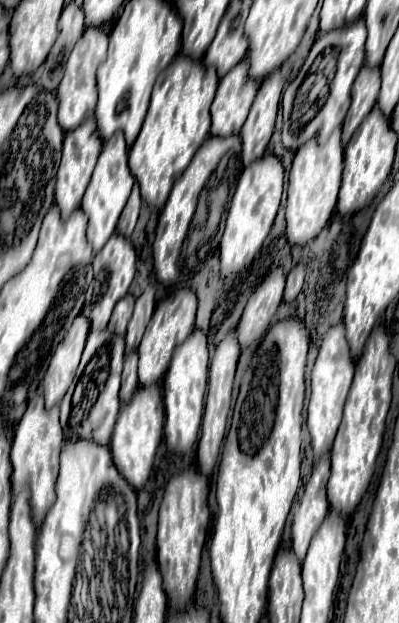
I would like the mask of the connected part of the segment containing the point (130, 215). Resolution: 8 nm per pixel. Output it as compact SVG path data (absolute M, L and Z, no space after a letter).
M135 185L131 195L129 195L129 201L119 217L119 225L117 225L117 231L125 237L129 237L133 233L133 227L135 227L135 221L139 217L139 207L141 207L141 197L139 197L139 187Z

